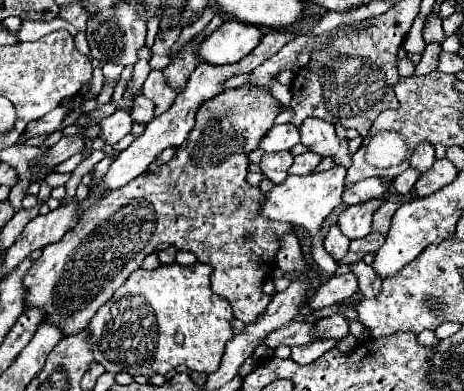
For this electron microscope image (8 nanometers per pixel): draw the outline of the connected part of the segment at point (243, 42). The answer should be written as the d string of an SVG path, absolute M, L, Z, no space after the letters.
M226 20L216 32L206 36L198 48L198 58L212 66L234 64L242 60L254 46L260 44L260 30L254 24Z

